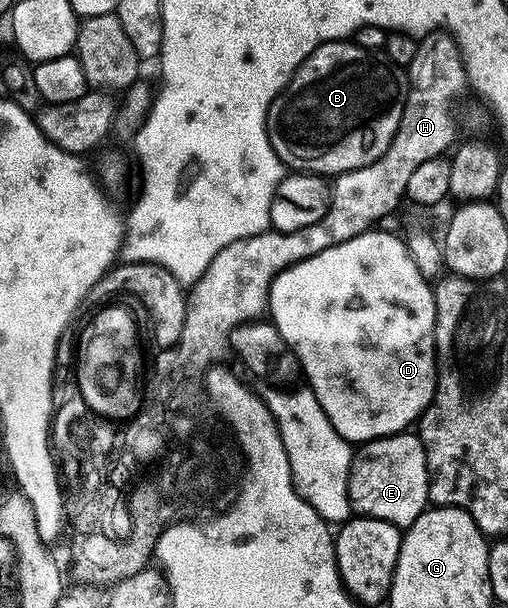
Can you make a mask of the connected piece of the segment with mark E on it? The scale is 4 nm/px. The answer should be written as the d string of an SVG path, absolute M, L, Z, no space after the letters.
M401 432L363 443L352 455L352 471L348 477L348 501L351 509L357 515L386 520L401 528L412 526L414 520L418 520L420 513L429 509L430 506L428 501L428 461L419 437L412 432Z

